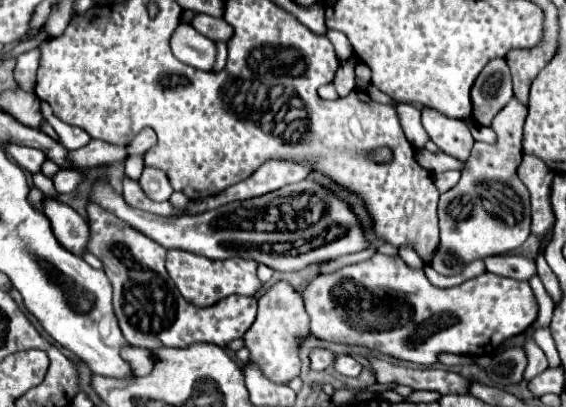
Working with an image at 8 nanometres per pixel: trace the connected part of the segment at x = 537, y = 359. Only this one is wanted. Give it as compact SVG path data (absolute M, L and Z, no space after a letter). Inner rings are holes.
M530 327L525 333L526 342L524 348L527 357L529 357L529 363L527 363L525 375L523 375L525 381L531 381L535 375L539 375L539 373L543 373L547 369L547 357L545 357L545 353L537 347L537 343L532 339L534 332L535 329Z

